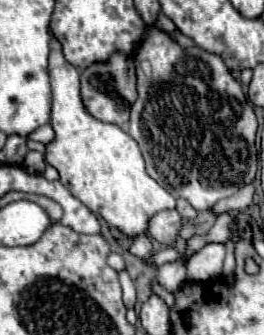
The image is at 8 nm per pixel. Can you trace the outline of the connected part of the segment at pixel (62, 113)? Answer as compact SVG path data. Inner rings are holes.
M56 39L50 41L50 47L50 85L54 95L50 125L56 137L46 145L46 163L60 173L62 185L66 185L66 189L92 213L102 215L108 225L134 237L130 253L142 259L152 249L152 241L146 233L148 219L162 209L174 209L176 199L146 175L140 147L128 133L118 125L98 121L86 111L80 101L78 69L64 59Z

